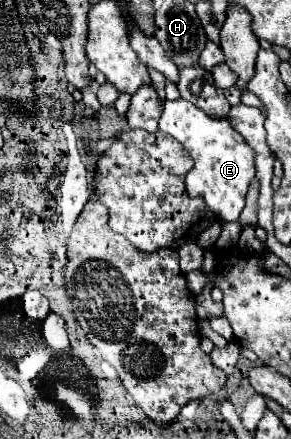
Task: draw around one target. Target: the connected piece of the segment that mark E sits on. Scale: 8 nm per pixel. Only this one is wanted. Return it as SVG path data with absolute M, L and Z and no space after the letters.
M185 100L165 102L159 120L159 130L181 142L195 162L193 168L187 172L189 196L203 196L207 208L213 210L225 222L237 220L245 206L247 186L255 176L255 152L247 146L239 132L235 132L225 118L213 120Z

